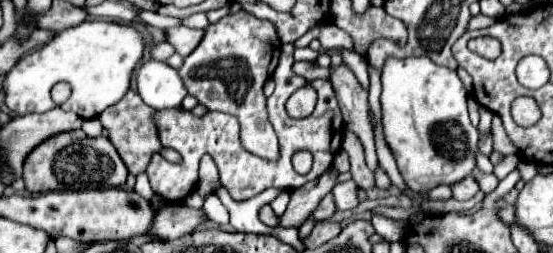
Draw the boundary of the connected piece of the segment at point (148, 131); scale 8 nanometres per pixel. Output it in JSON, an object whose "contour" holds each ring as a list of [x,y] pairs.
{"contour":[[[128,91],[118,103],[110,105],[98,117],[104,125],[104,129],[108,131],[108,139],[112,141],[112,145],[116,147],[116,151],[120,153],[122,161],[126,163],[126,167],[132,175],[146,171],[152,155],[162,151],[162,143],[158,139],[158,129],[156,129],[156,123],[154,123],[154,115],[156,115],[156,109],[148,107],[136,91]]]}

